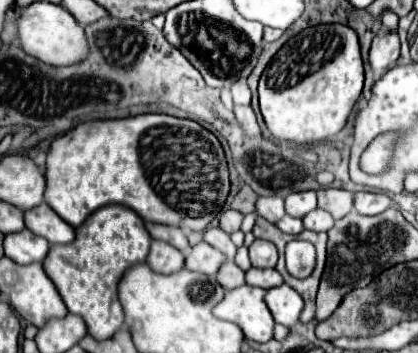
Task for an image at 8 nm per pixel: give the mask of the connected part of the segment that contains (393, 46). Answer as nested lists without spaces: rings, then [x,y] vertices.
[[[387,33],[385,37],[375,37],[371,51],[369,51],[369,63],[375,73],[381,73],[397,63],[399,57],[399,37],[397,33]]]

